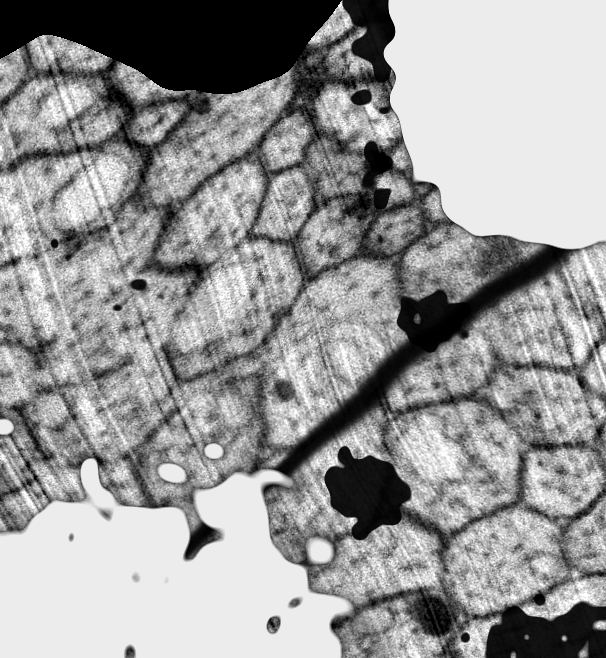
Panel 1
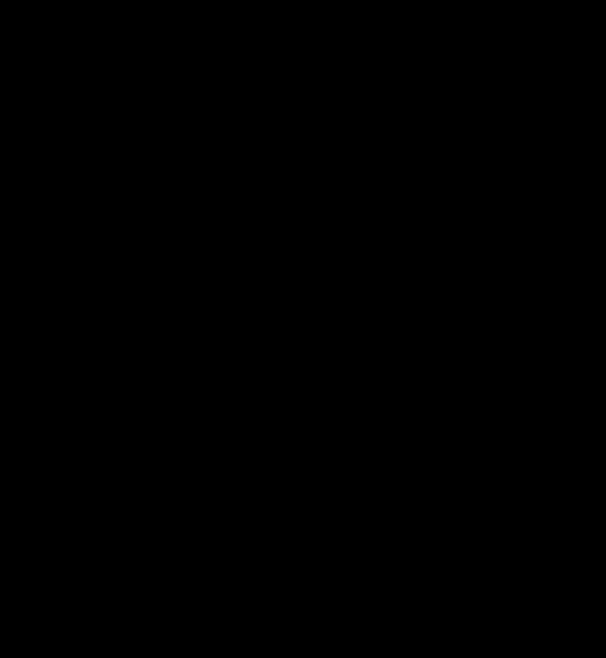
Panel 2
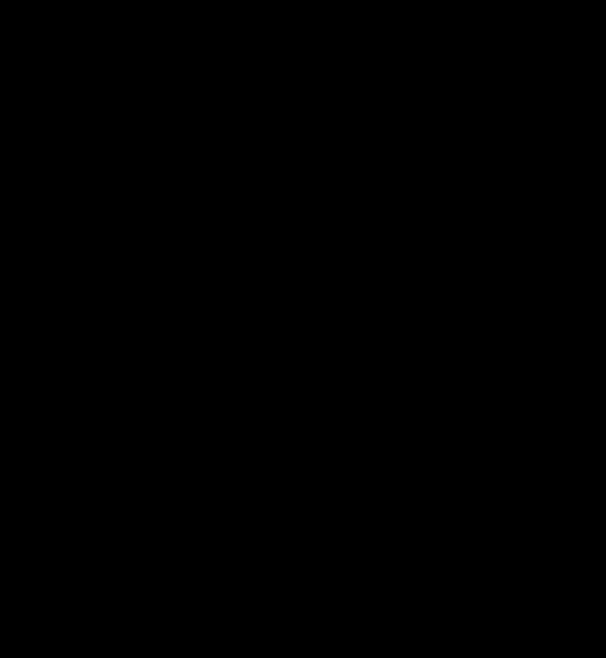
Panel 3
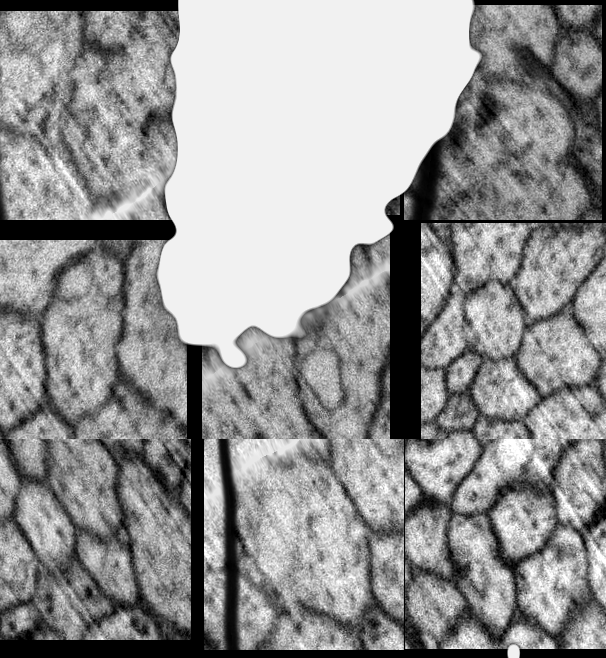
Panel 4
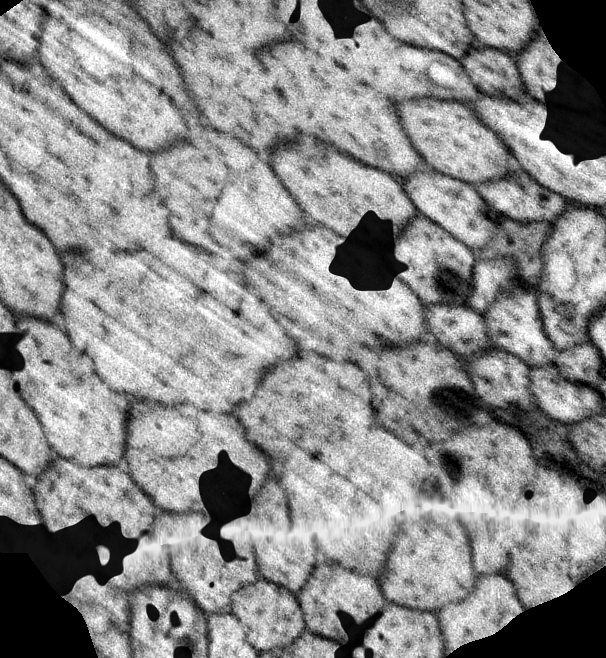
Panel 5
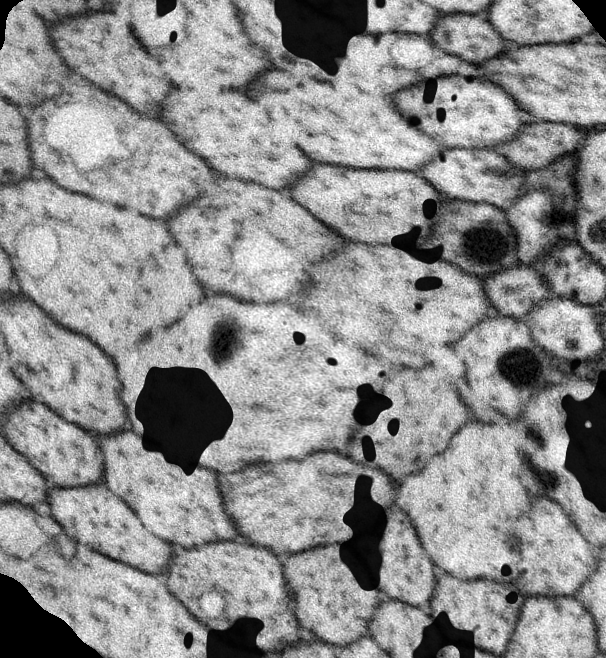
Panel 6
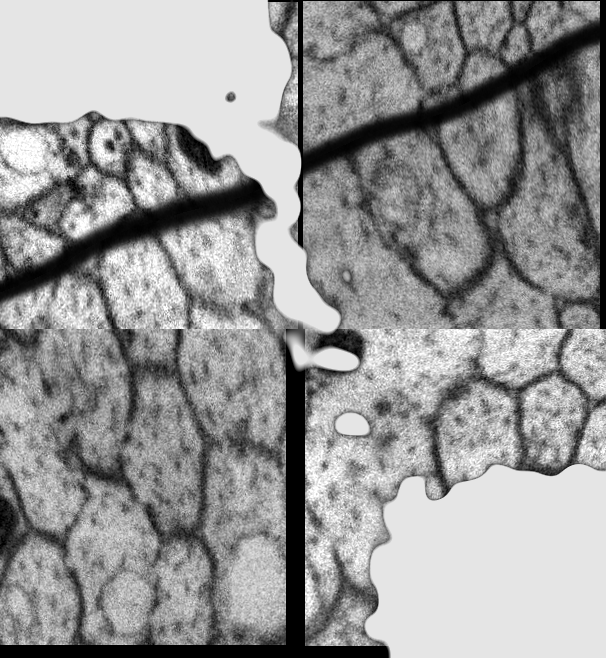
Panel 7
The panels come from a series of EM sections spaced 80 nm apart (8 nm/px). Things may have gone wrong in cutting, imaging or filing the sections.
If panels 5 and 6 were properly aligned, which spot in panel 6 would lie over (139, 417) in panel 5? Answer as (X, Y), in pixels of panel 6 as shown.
(218, 483)

